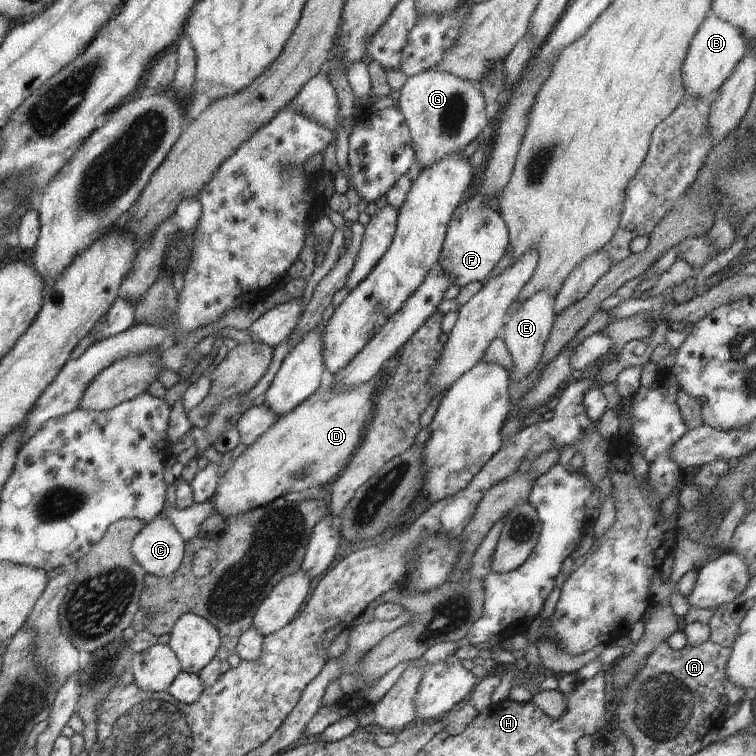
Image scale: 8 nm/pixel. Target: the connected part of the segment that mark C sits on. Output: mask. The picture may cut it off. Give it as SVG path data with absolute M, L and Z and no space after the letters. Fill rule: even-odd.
M158 515L134 537L131 551L146 574L167 577L180 568L185 541L168 518Z

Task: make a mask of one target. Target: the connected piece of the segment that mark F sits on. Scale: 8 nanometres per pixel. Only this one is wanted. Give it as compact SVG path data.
M464 195L448 223L437 262L442 274L453 279L453 284L459 289L473 282L484 283L498 260L506 254L508 243L509 230L498 210L475 197L468 198Z

